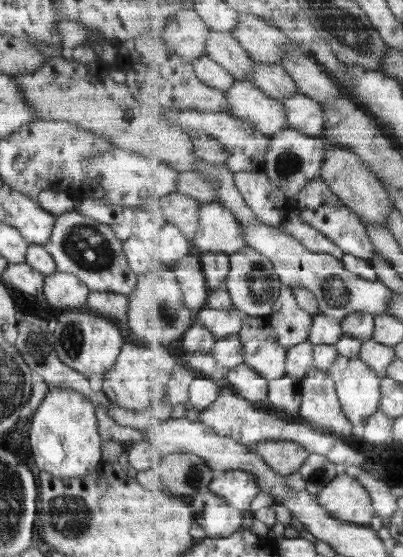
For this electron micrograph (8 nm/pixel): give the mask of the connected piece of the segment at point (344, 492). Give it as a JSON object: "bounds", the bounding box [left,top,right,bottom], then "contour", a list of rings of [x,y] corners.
{"bounds":[319,474,379,525],"contour":[[[339,474],[319,492],[319,501],[336,517],[361,525],[377,525],[379,516],[372,493],[358,478]]]}

